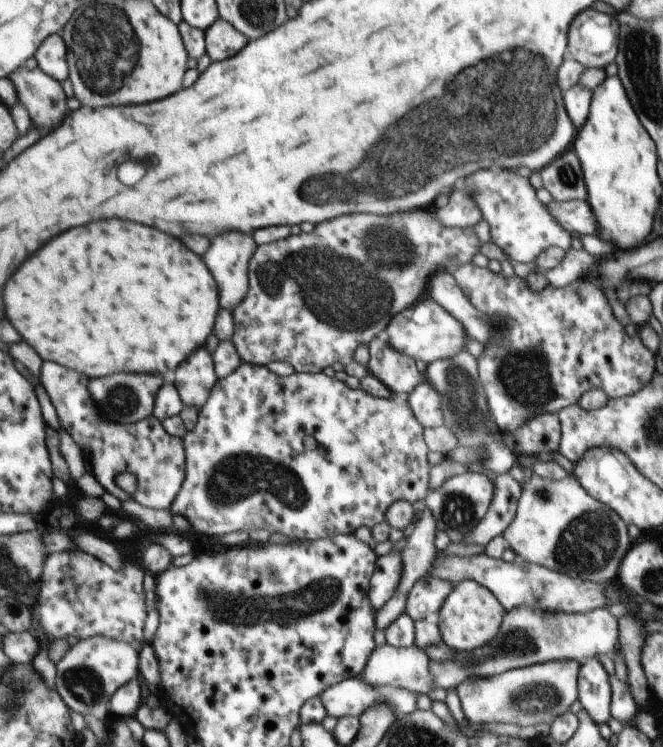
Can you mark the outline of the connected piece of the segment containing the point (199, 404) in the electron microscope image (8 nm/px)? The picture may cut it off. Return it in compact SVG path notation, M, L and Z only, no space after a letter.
M205 348L196 350L188 361L183 362L172 379L180 390L184 406L198 410L207 404L219 382L214 360Z

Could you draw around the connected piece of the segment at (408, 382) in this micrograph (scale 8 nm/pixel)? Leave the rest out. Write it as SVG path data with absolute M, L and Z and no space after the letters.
M385 336L369 342L369 353L370 360L367 365L369 374L380 380L392 393L407 396L414 392L414 390L418 388L418 384L422 382L422 374L416 370L414 358L400 354L400 352L388 342Z

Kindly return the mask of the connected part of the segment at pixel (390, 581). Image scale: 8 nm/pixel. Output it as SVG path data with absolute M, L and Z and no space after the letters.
M392 549L385 555L380 555L378 560L378 568L371 580L371 596L372 606L376 608L376 613L382 606L394 596L400 578L402 578L402 552Z

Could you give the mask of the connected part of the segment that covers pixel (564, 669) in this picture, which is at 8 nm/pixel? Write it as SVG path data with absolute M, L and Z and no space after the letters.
M576 660L543 662L504 671L501 675L468 678L457 688L462 712L468 721L480 726L500 726L502 722L518 726L541 724L546 728L578 698L576 680L579 680L578 670L582 670L580 665Z

